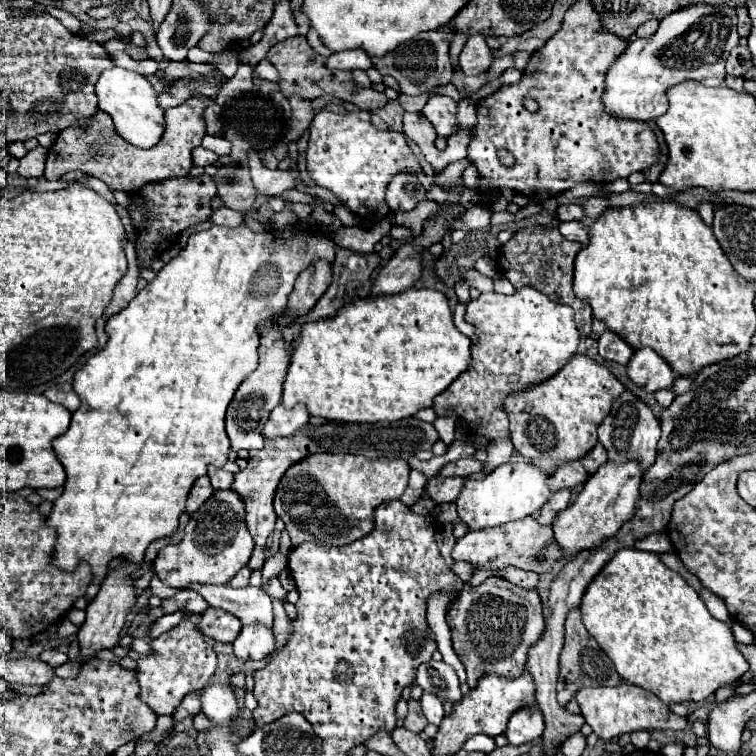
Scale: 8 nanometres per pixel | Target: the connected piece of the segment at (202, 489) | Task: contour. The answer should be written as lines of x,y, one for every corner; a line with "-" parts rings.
206,475
200,477
200,479
192,485
192,489
190,489
190,495
188,495
188,501
186,501
186,511
188,511
188,513
194,513
212,493
214,493
214,489
212,489
212,485
210,485
210,479
208,479

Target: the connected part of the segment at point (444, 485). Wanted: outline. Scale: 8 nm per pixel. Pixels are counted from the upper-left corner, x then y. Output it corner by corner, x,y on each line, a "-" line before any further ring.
432,477
426,483
426,495
434,503
452,503
462,491
462,485
464,485
462,477

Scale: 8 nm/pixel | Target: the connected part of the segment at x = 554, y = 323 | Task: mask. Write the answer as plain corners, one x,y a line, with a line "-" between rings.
522,287
510,297
494,291
482,293
468,303
464,319
474,325
478,337
472,343
472,363
434,399
432,409
438,417
452,411
458,419
466,419
472,435
490,441
510,437
508,413
504,411
506,397
512,391
524,391
540,381
548,381
574,357
580,341
574,313
568,305
558,305
532,287

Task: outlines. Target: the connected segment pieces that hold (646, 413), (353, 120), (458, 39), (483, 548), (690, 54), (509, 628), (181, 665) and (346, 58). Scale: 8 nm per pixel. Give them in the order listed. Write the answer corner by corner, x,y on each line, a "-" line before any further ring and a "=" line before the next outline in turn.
624,391
612,405
610,415
602,421
598,427
598,441
604,445
608,453
608,461
632,461
640,459
640,465
644,465
644,473
656,459
656,443
660,439
660,421
652,413
648,405
644,405
640,399
636,399
632,393
=
362,109
344,115
332,111
314,115
306,151
306,171
316,185
330,189
342,205
369,222
388,215
390,209
384,201
384,191
396,173
408,171
422,175
420,163
408,147
404,133
392,129
384,133
378,131
370,121
370,113
=
456,33
452,43
450,43
450,59
452,59
452,67
454,69
458,67
458,55
460,55
464,43
466,43
466,35
462,35
462,33
=
532,515
532,517
518,519
518,521
510,521
500,527
470,531
462,539
456,541
450,555
454,561
470,563
472,571
478,571
480,567
490,569
490,571
502,571
506,567
516,567
516,569
534,571
540,575
540,573
548,573
552,569
552,565
562,557
562,551
556,545
552,527
538,525
536,517
=
688,5
660,21
658,31
648,39
634,39
614,61
606,75
606,93
602,97
606,111
620,119
652,121
668,111
666,91
684,81
698,81
706,87
720,87
726,77
726,57
738,45
736,7
=
488,577
478,587
464,585
460,595
452,601
446,621
452,631
454,651
468,673
470,687
476,687
484,675
518,677
526,669
528,649
544,631
538,591
522,589
502,577
=
184,619
178,627
154,639
152,649
154,649
154,655
146,655
138,661
136,675
140,683
140,699
156,715
174,715
182,699
192,691
200,691
208,683
208,679
214,675
218,665
216,653
188,619
=
340,51
328,57
326,63
330,69
344,69
344,71
354,71
354,69
370,69
372,67
372,59
362,51

